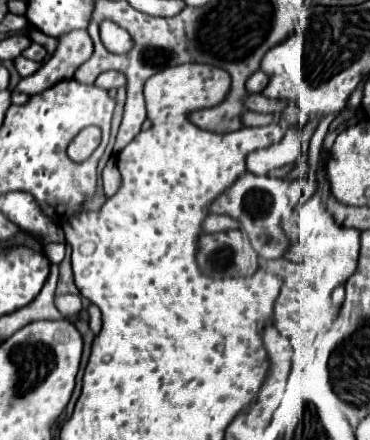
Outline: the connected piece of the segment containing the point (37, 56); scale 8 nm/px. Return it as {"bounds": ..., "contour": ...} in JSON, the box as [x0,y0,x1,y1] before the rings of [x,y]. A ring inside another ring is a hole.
{"bounds":[22,43,46,63],"contour":[[[32,43],[26,51],[22,51],[22,55],[24,55],[26,59],[38,61],[38,63],[42,63],[42,61],[46,59],[46,51],[44,51],[44,47],[42,47],[42,45],[36,45],[36,43]]]}

